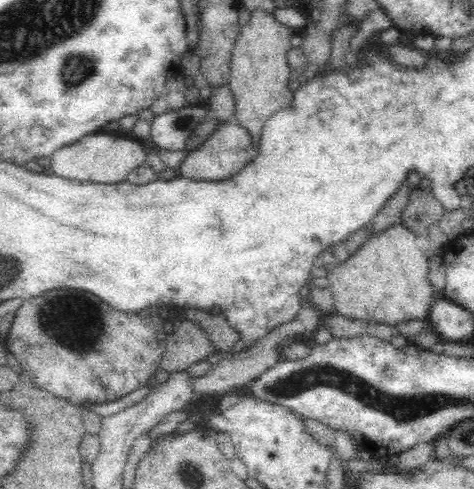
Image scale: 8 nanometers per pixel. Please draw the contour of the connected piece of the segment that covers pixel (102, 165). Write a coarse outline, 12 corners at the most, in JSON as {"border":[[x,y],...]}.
{"border":[[84,135],[47,156],[51,174],[112,184],[145,162],[140,143]]}

